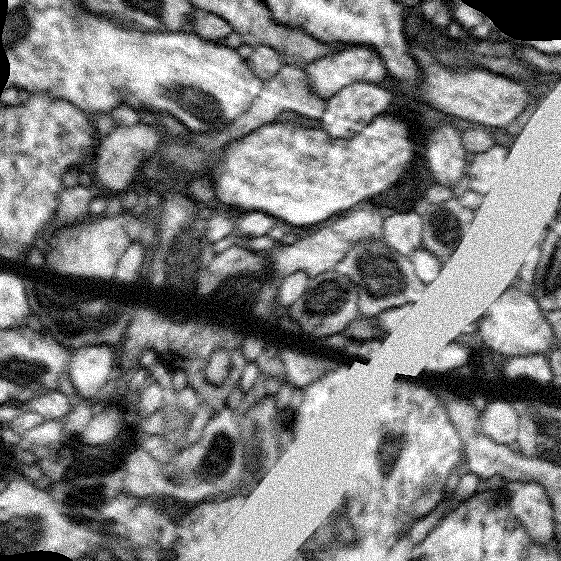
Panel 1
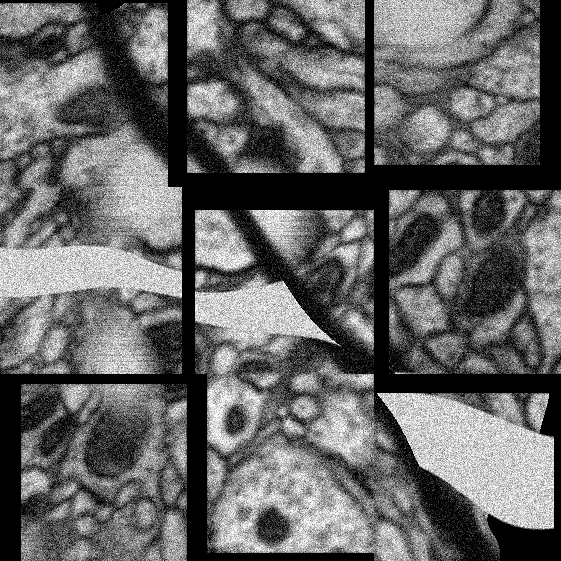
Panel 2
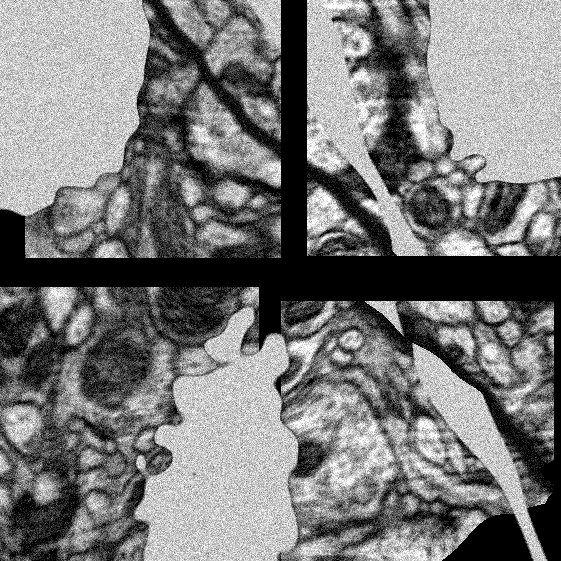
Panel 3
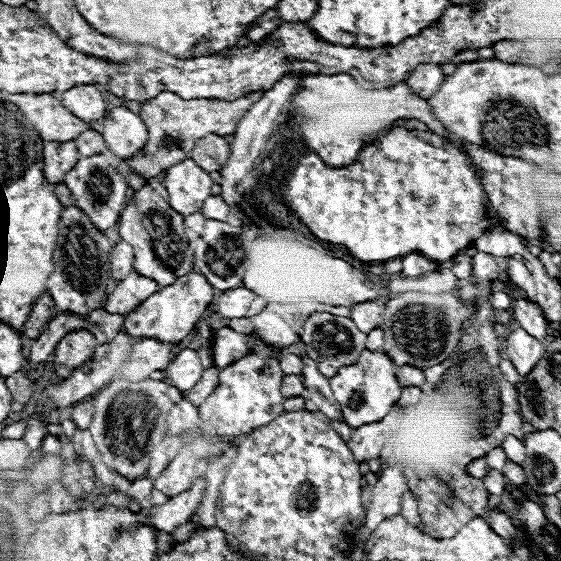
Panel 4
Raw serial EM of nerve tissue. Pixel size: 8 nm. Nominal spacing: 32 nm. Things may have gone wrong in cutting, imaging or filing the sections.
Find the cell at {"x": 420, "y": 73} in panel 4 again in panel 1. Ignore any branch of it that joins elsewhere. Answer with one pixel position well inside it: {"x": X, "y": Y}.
{"x": 265, "y": 64}

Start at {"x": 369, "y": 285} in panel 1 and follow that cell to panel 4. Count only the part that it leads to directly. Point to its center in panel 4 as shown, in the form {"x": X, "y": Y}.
{"x": 277, "y": 324}

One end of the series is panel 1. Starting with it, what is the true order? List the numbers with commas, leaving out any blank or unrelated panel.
1, 3, 2, 4

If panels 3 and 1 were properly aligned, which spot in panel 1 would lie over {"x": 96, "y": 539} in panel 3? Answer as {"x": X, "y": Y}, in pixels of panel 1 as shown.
{"x": 161, "y": 488}

